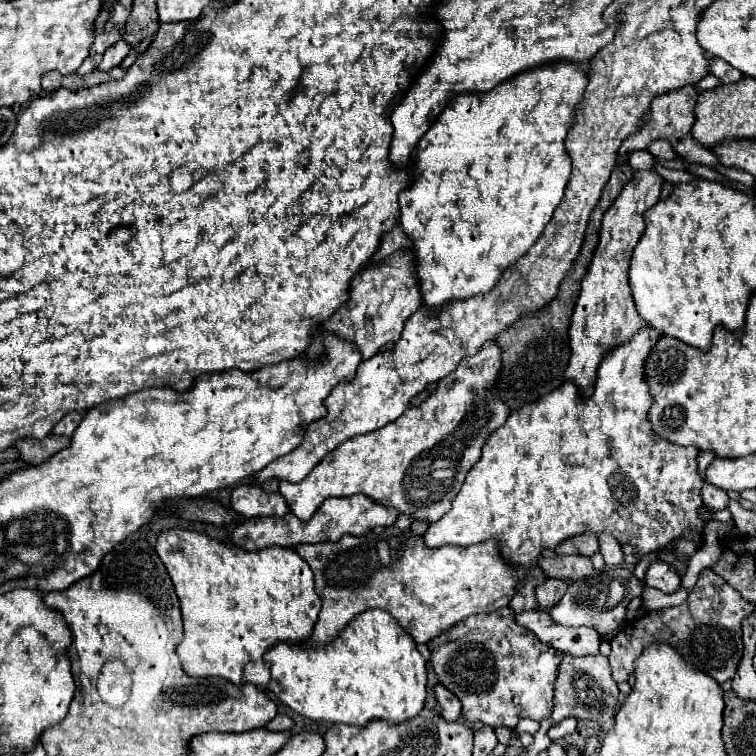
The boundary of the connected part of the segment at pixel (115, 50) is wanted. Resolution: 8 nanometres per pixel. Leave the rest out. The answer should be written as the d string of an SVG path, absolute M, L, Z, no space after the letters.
M119 40L117 44L113 44L105 54L103 54L103 62L99 64L99 70L111 70L113 66L119 66L123 62L123 58L129 54L131 44L125 40Z

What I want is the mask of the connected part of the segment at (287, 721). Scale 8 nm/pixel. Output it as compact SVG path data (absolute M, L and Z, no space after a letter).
M277 714L277 716L267 724L267 728L273 730L273 732L277 732L277 730L285 732L285 730L291 730L291 728L293 728L293 720L291 720L289 716L285 716L285 714Z

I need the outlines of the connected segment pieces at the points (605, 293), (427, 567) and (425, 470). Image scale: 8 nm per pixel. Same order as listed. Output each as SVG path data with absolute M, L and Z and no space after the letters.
M635 170L633 180L623 186L617 200L603 214L599 244L595 248L591 266L581 280L581 292L569 328L571 360L567 366L567 378L575 382L575 386L581 390L583 396L589 396L593 392L597 368L603 356L611 348L629 342L633 332L645 324L645 320L639 316L635 308L629 290L629 260L633 248L637 246L645 230L643 216L659 200L661 184L663 178L655 170Z
M397 526L385 528L381 534L369 532L363 536L345 534L339 542L323 542L323 544L301 544L297 552L309 564L315 574L315 590L323 600L323 608L319 612L319 620L315 622L315 630L307 644L319 646L329 644L357 614L369 608L389 610L395 620L407 630L417 644L427 644L431 638L443 634L451 626L463 622L471 614L493 612L503 606L509 606L509 600L515 596L519 582L527 578L527 568L509 564L499 550L495 540L485 540L471 546L439 546L429 548L423 536L415 536L409 528L399 530Z
M497 340L485 342L475 356L463 358L455 372L437 382L437 390L419 406L409 408L403 416L375 432L343 442L305 480L297 484L281 482L279 490L291 512L301 520L309 520L321 502L331 496L367 494L417 520L437 522L451 510L451 502L459 494L465 474L481 458L487 436L503 426L509 416L507 404L495 392L503 366L501 354L503 350Z

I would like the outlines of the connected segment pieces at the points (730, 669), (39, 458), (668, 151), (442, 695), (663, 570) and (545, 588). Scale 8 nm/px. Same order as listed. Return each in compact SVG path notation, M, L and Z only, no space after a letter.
M709 568L699 574L695 588L689 592L689 598L673 608L665 608L661 612L647 612L633 626L621 630L611 640L611 672L615 682L627 682L633 674L633 662L643 652L643 648L651 642L667 642L677 648L689 664L697 670L713 676L719 684L731 680L739 666L739 658L743 654L741 642L741 620L753 612L755 604L747 602L735 592L721 576L711 572Z
M49 434L43 440L29 440L29 438L25 438L23 442L17 442L15 448L19 450L21 460L25 460L29 464L41 464L41 462L49 460L53 454L57 454L59 450L67 448L69 444L71 444L71 438Z
M653 140L647 150L649 150L657 160L675 160L675 158L677 158L675 150L671 148L671 144L669 144L667 140Z
M435 684L433 692L435 700L441 704L441 716L449 722L457 720L461 716L461 702L455 698L455 694L451 694L443 684Z
M655 560L655 562L651 562L651 566L645 574L645 584L661 590L665 594L673 594L681 586L681 578L675 574L675 570L671 570L671 566L667 566L661 560Z
M547 578L541 586L537 586L537 602L541 610L547 610L547 606L553 606L555 602L559 602L559 598L565 594L567 586L571 582L569 580L559 580L559 578Z

